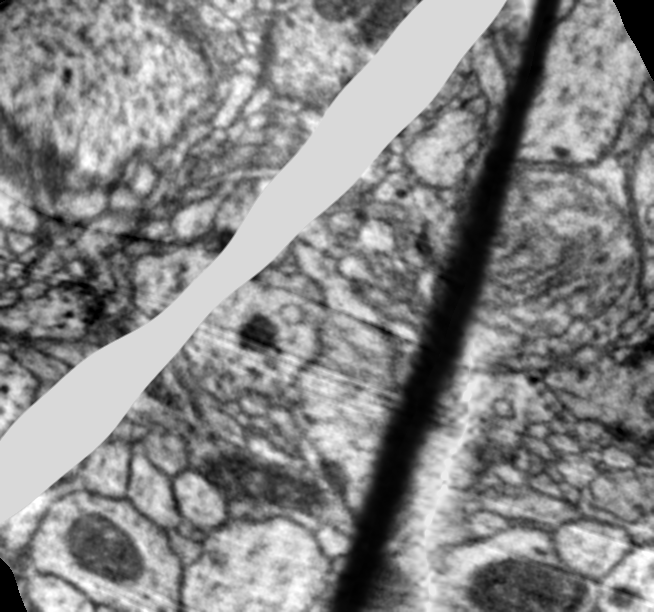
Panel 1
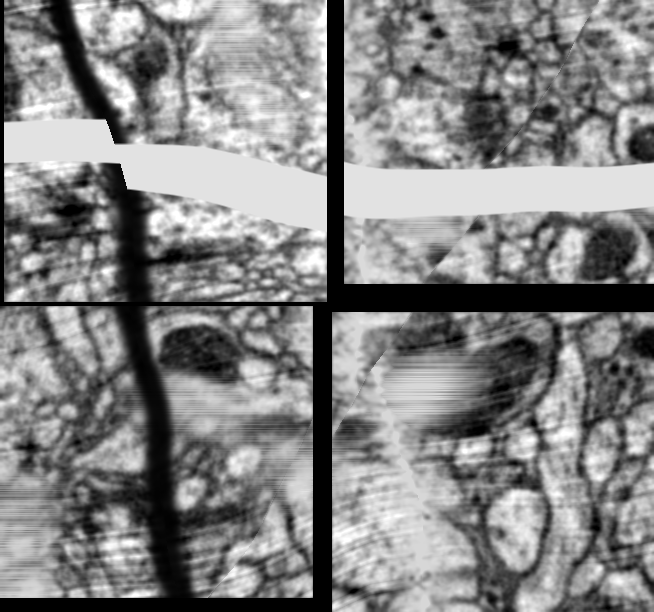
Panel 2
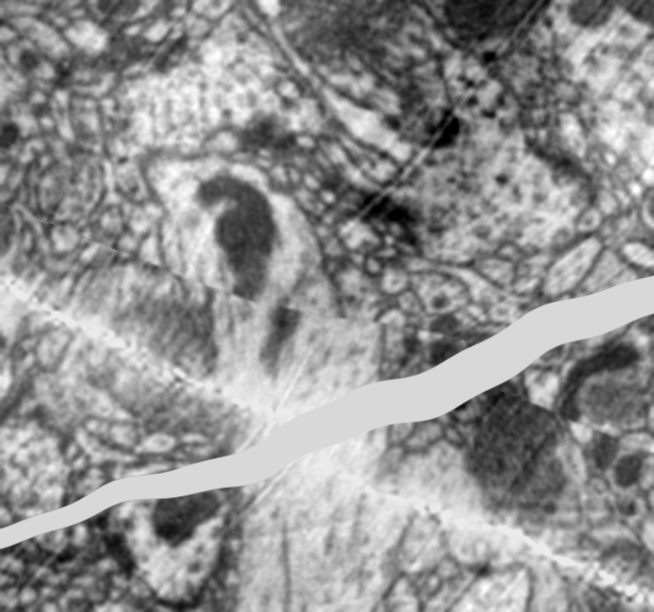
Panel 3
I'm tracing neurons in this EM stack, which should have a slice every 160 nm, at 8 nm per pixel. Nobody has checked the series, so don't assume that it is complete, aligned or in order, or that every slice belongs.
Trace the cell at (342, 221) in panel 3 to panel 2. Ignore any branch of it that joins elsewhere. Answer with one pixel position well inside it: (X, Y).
(312, 260)

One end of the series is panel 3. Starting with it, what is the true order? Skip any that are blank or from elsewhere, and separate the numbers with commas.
3, 2, 1

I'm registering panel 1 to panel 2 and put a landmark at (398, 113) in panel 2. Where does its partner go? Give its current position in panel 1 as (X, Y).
(513, 388)

